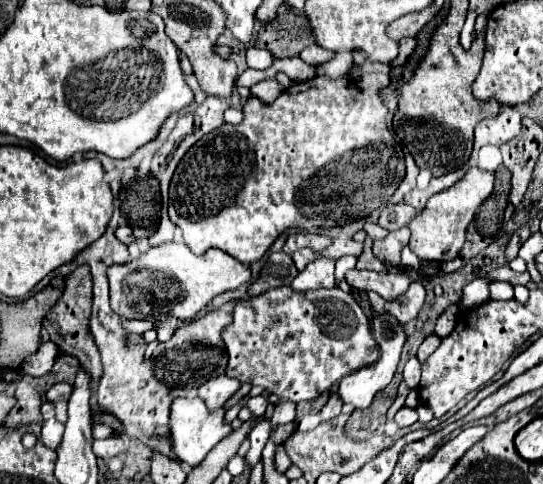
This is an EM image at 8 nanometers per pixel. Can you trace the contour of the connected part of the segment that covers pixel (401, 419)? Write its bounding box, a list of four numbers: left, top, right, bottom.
[394,406,418,428]

